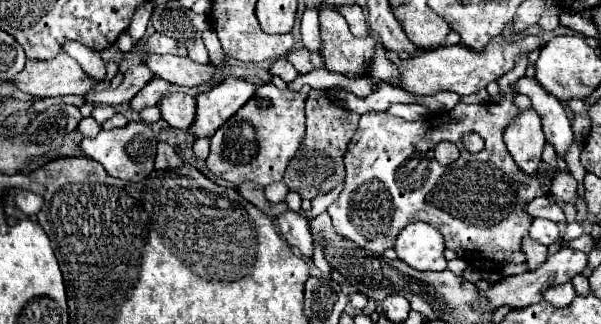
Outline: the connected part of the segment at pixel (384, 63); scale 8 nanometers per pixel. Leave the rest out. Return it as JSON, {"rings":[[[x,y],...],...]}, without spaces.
{"rings":[[[376,43],[376,49],[374,49],[374,61],[370,65],[370,75],[386,83],[394,83],[400,79],[400,71],[396,69],[396,65],[390,63],[390,59],[386,57],[386,49],[380,43]]]}

